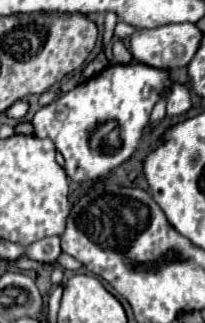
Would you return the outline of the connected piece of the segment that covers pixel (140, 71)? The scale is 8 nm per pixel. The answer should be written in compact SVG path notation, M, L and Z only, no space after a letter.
M142 63L108 65L96 77L38 109L32 117L34 135L54 141L56 149L64 157L64 171L68 179L78 183L98 179L132 157L156 101L164 91L168 95L172 85L174 81L162 69Z

